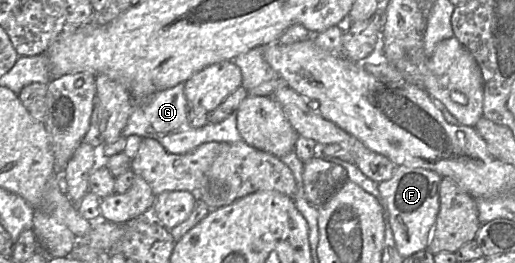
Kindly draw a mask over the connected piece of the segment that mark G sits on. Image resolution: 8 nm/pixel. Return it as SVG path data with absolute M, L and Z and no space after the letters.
M179 83L172 88L155 93L143 103L135 104L133 101L133 111L122 131L122 136L138 135L142 138L156 139L172 154L186 154L208 142L235 143L242 141L237 129L236 113L219 123L209 122L203 127L195 128L189 123L189 111L184 83Z

